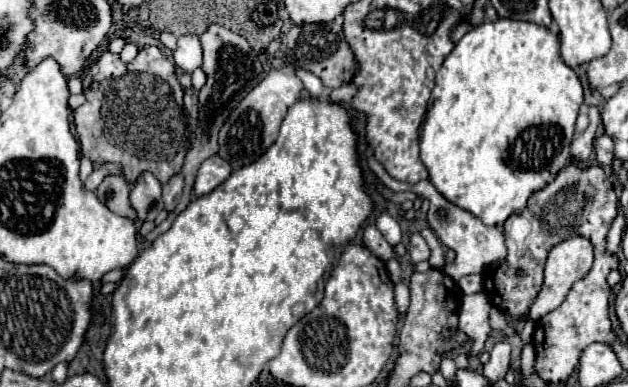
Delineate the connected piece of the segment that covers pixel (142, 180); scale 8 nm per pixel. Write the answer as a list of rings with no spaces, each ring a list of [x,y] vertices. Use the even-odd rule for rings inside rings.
[[[144,171],[130,191],[130,203],[140,221],[154,221],[154,217],[164,209],[162,183],[150,171]]]

